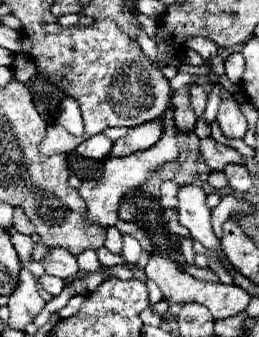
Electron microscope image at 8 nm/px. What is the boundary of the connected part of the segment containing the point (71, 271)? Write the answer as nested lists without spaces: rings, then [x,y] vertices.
[[[62,247],[48,249],[40,263],[42,263],[46,273],[56,275],[60,279],[70,279],[70,277],[74,277],[80,271],[78,263],[76,263],[76,257],[70,255],[70,251],[66,251]]]

